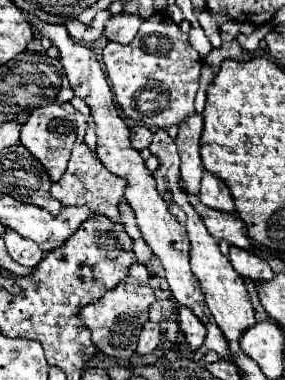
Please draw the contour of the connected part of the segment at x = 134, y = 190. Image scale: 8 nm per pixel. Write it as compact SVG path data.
M28 17L30 23L34 23L38 27L38 31L46 37L52 39L52 45L56 45L60 49L60 53L68 53L62 55L62 65L64 71L68 75L70 87L74 89L74 93L78 97L82 97L88 105L90 111L94 115L96 121L96 135L98 135L98 145L96 145L96 153L100 157L100 161L104 163L104 167L118 175L128 179L128 189L124 193L126 201L130 203L130 207L134 209L136 215L136 223L142 231L144 241L150 245L150 249L154 251L154 255L162 261L162 267L166 271L166 279L170 285L170 291L174 295L174 299L182 305L186 305L188 309L192 309L196 313L196 317L206 325L208 335L204 339L204 347L216 351L222 359L232 359L232 353L228 351L228 339L224 339L224 333L220 331L220 327L216 327L216 323L212 323L212 315L208 315L208 307L204 307L204 295L200 295L200 285L196 283L196 277L190 271L190 263L188 263L188 251L190 251L190 243L188 243L188 235L184 231L184 227L180 227L180 221L168 211L168 203L164 203L160 191L156 189L156 181L152 179L152 173L146 169L144 159L140 157L140 153L130 145L130 129L124 123L124 119L120 117L114 99L112 99L112 91L108 87L108 81L102 73L102 67L94 55L92 49L88 49L86 45L74 43L68 37L68 31L64 25L48 25L40 19L32 19Z

